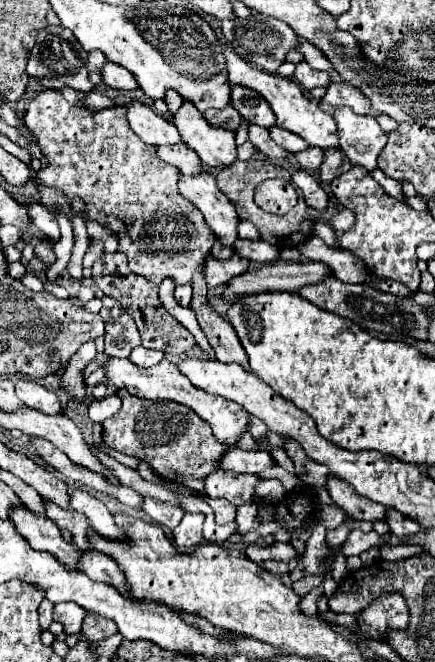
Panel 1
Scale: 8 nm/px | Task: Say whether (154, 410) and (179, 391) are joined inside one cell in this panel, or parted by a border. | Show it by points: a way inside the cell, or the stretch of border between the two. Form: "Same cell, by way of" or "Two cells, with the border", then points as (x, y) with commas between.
Two cells, with the border (116, 391), (123, 389), (142, 399), (175, 401), (189, 407), (203, 422), (206, 422), (211, 427), (214, 434)

